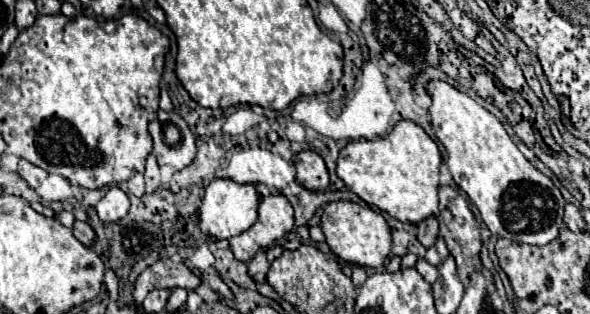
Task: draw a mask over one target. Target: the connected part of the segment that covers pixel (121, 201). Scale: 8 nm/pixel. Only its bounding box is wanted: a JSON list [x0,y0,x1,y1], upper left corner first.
[96,186,130,222]

